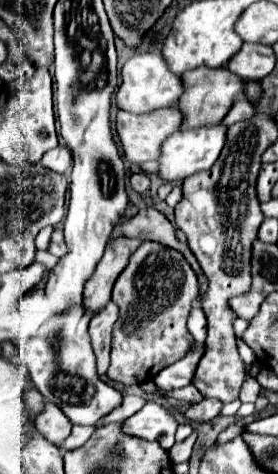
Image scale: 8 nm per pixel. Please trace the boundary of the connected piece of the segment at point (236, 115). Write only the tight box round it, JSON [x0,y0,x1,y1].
[222,95,254,125]

